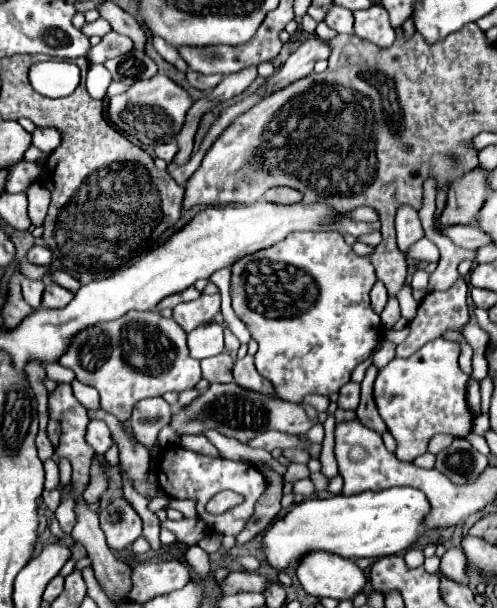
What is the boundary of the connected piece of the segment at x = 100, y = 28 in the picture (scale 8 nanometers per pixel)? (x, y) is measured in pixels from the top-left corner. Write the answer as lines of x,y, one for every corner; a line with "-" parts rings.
102,17
93,23
86,23
82,26
82,34
86,34
88,38
90,36
104,36
104,34
108,34
111,30
110,24

